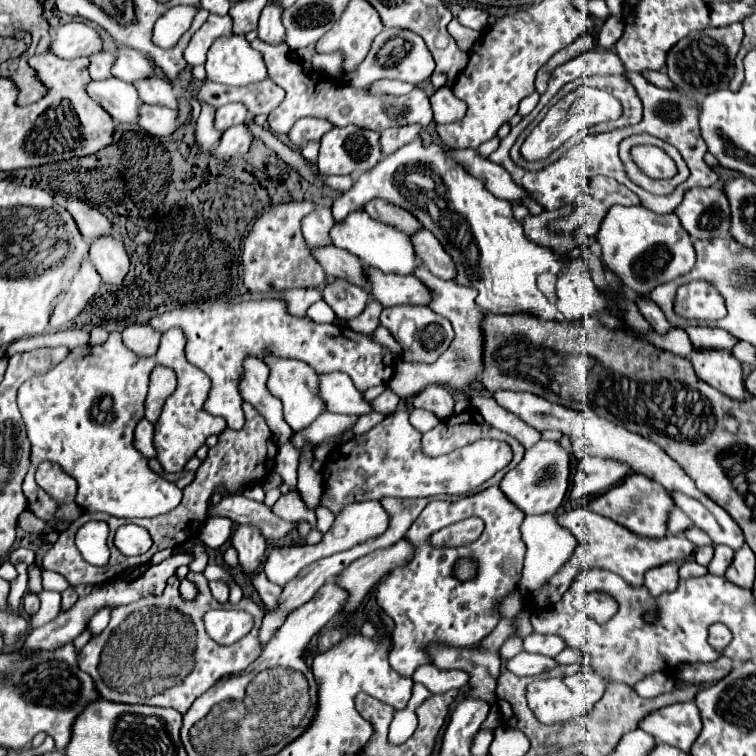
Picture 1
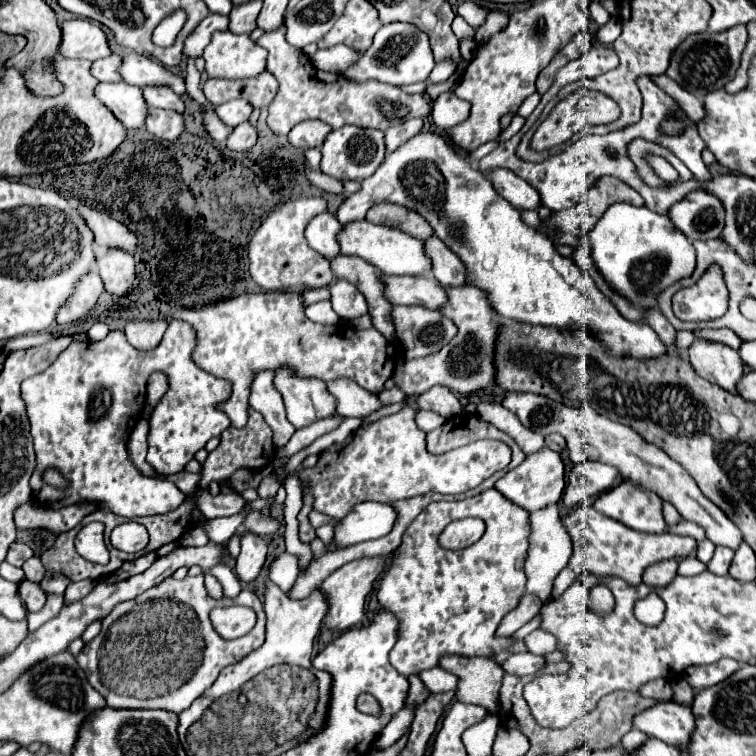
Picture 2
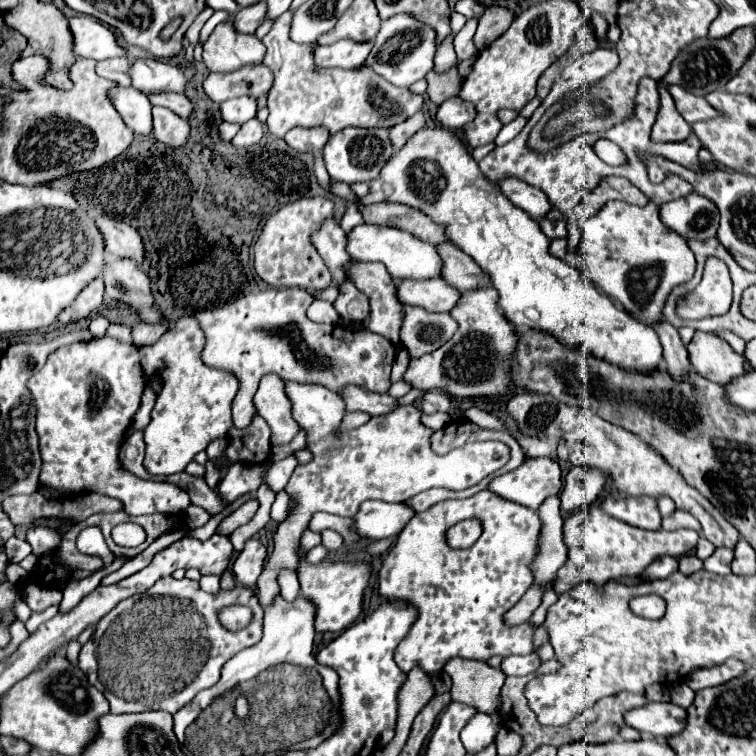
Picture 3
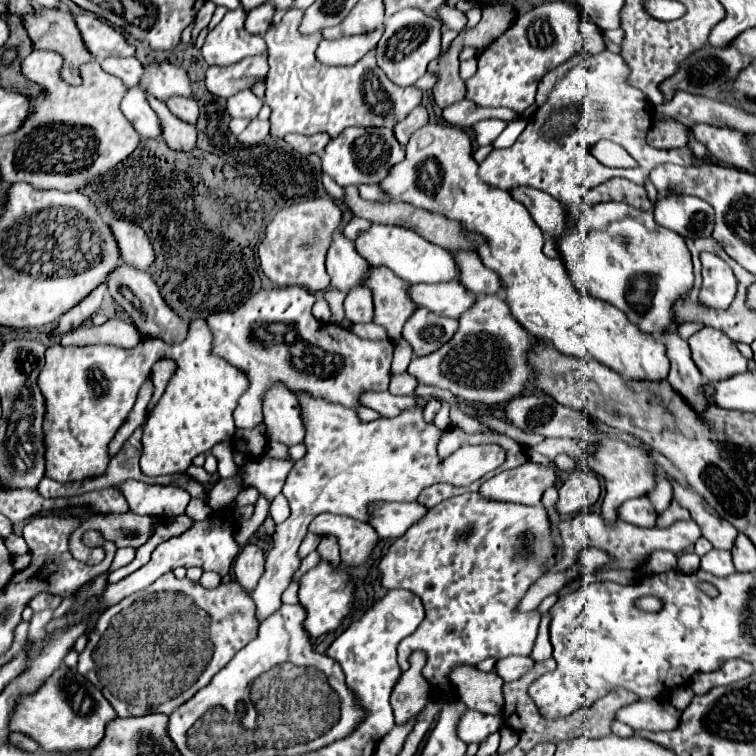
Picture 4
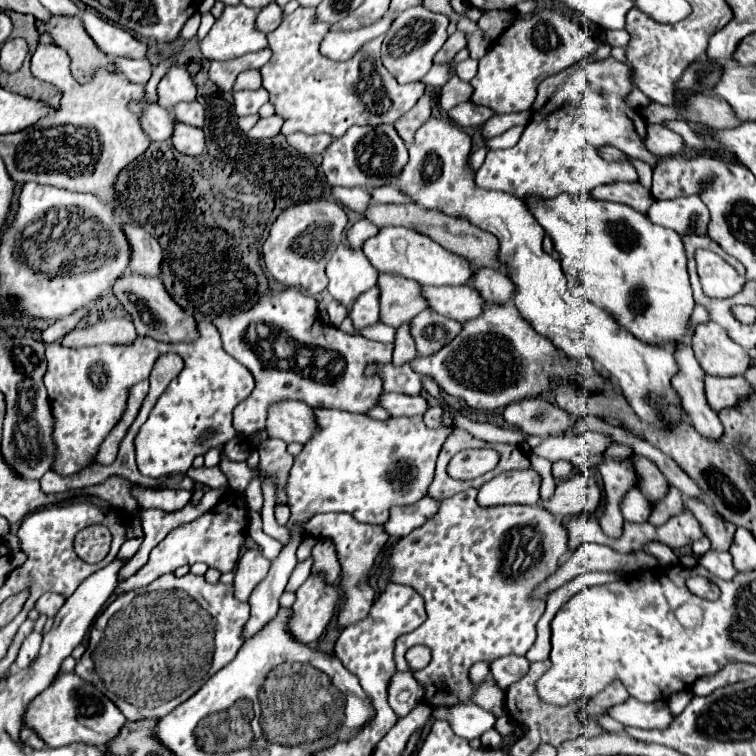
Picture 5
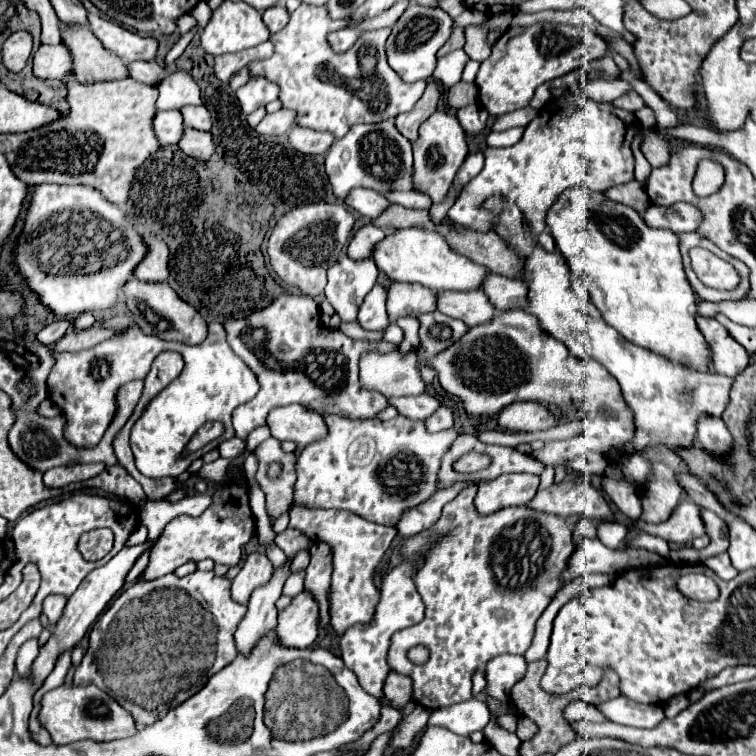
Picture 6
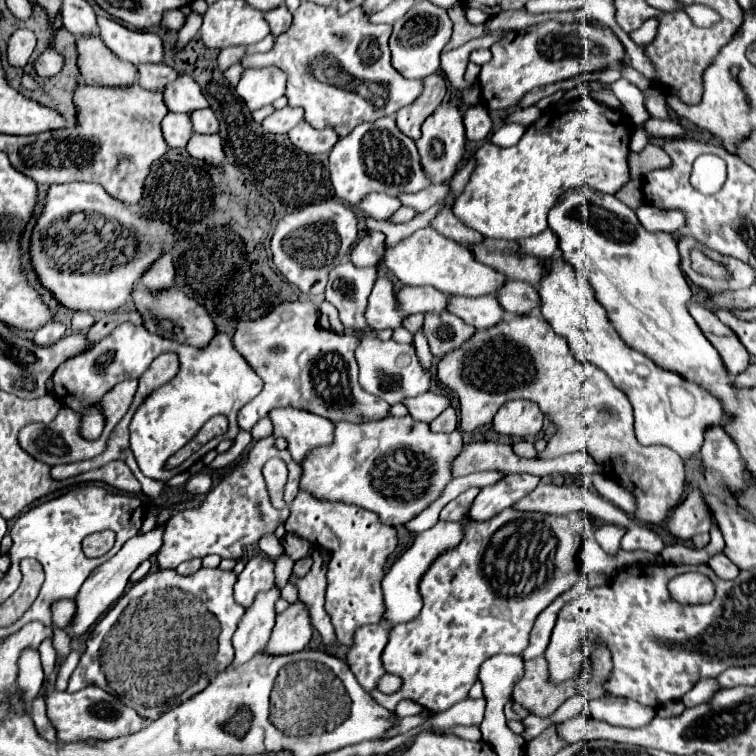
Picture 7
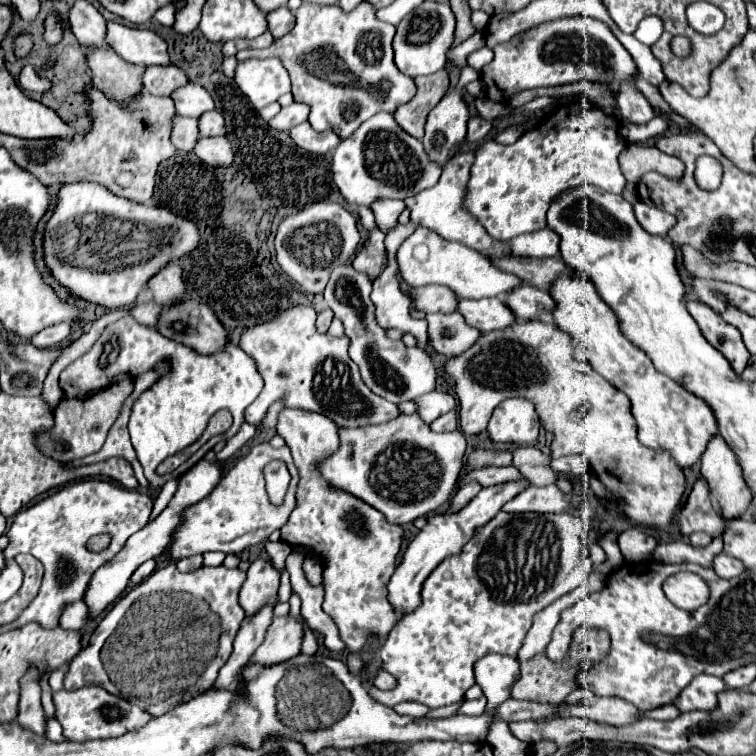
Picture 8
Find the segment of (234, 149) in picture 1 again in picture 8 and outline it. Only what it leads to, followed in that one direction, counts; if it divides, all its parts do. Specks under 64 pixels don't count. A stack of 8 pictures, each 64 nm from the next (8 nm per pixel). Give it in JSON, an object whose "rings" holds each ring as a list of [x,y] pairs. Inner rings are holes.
{"rings":[[[294,102],[294,104],[282,108],[280,114],[270,120],[270,124],[272,124],[272,128],[290,130],[292,126],[296,126],[296,124],[300,124],[300,122],[306,122],[306,120],[308,120],[308,114],[310,114],[310,106],[308,106],[308,104]]]}

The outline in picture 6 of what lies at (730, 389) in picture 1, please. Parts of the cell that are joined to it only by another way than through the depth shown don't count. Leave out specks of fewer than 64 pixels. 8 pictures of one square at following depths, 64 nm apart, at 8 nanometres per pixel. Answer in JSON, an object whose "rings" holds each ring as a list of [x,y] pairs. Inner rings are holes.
{"rings":[[[696,316],[696,324],[712,348],[714,372],[736,378],[748,366],[750,354],[728,334],[728,330],[716,318]]]}

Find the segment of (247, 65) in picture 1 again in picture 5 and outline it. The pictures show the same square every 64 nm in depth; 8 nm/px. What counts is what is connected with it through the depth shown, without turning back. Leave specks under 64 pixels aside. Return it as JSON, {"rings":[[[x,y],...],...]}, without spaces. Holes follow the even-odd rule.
{"rings":[[[238,4],[226,6],[206,38],[200,42],[208,60],[232,60],[268,46],[266,34],[256,28],[256,10]]]}

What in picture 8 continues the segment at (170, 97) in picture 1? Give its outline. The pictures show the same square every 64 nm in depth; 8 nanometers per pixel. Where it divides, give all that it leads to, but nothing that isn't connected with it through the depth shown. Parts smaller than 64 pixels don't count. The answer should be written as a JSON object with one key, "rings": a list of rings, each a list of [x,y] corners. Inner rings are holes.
{"rings":[[[206,112],[200,118],[200,136],[224,136],[226,122],[220,112]]]}

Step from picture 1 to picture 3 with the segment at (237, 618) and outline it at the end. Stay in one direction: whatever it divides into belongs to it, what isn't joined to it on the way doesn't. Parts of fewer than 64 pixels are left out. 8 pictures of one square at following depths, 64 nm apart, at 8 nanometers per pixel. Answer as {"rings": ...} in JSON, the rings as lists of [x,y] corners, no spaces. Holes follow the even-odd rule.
{"rings":[[[224,608],[224,612],[220,614],[220,620],[224,620],[224,624],[228,624],[228,628],[242,628],[244,624],[248,624],[248,616],[250,612],[246,608]]]}

